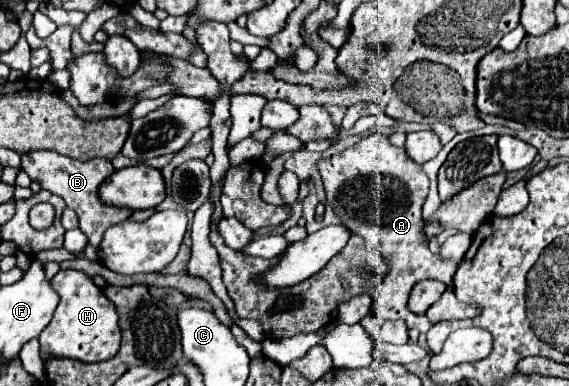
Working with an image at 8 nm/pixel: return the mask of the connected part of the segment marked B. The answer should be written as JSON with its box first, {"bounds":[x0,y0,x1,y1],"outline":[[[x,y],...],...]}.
{"bounds":[20,150,132,246],"outline":[[[36,150],[36,152],[22,154],[20,170],[24,170],[30,176],[30,180],[38,182],[44,190],[48,190],[52,194],[58,194],[66,202],[66,206],[72,208],[78,214],[80,230],[88,236],[88,242],[92,246],[100,244],[106,228],[110,228],[112,224],[118,224],[118,222],[132,216],[132,210],[108,206],[98,196],[98,188],[100,188],[102,180],[106,180],[114,172],[114,166],[112,166],[110,160],[92,158],[92,160],[82,162],[82,160],[74,160],[74,158],[68,158],[68,156],[50,152],[50,150]]]}

